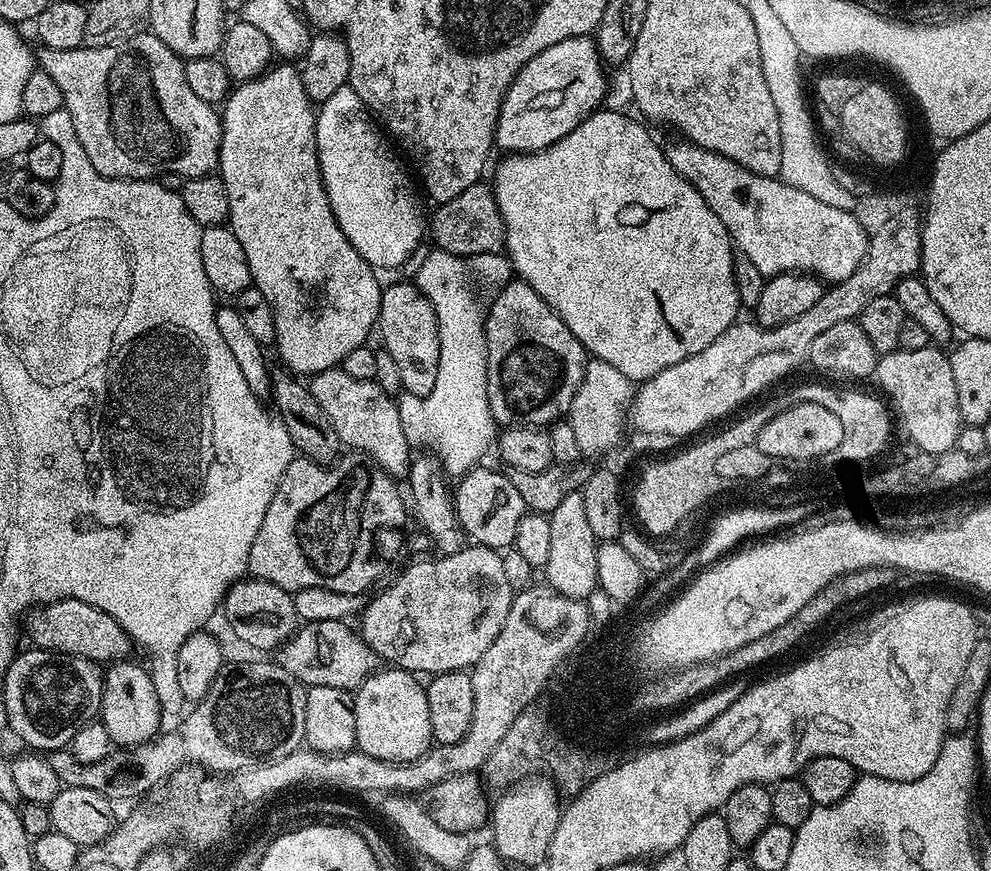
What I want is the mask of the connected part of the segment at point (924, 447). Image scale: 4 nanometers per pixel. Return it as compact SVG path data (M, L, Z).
M929 346L922 350L900 348L895 352L883 353L877 359L874 380L884 387L883 395L890 401L898 420L900 415L909 438L920 447L918 449L921 453L950 452L957 447L956 439L960 436L960 428L962 429L958 410L958 390L954 390L954 370L950 370L948 357L939 347Z

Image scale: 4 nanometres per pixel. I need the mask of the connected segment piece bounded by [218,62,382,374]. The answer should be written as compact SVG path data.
M280 62L269 67L262 76L255 76L252 80L237 83L228 93L227 100L222 105L220 125L222 126L222 138L220 139L220 163L218 175L224 179L226 194L230 198L230 210L227 223L230 225L234 238L242 242L242 250L246 250L246 262L250 262L250 274L255 288L262 290L262 298L270 302L274 310L274 330L276 331L276 343L274 351L280 355L280 360L285 369L293 374L315 374L325 371L327 368L335 368L343 365L346 354L355 348L363 348L369 343L368 335L373 335L380 319L380 293L382 283L378 277L377 269L373 268L350 246L346 234L342 234L342 226L334 218L334 210L330 206L330 198L326 194L326 186L322 182L320 163L318 162L318 150L316 149L316 113L314 101L306 94L306 86L302 82L299 71L291 63Z

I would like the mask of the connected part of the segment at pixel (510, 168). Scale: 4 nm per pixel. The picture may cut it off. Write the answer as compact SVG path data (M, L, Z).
M597 110L585 118L581 124L574 126L566 138L554 142L537 152L527 154L508 154L504 161L496 168L496 177L490 180L492 192L498 202L498 210L504 219L504 248L509 260L512 261L512 271L521 280L525 280L542 298L553 308L570 326L570 334L582 342L584 351L589 357L610 362L614 370L626 374L633 382L648 380L658 370L666 370L666 366L674 366L674 362L683 362L684 359L706 350L722 330L731 324L737 323L742 305L738 298L738 286L734 282L734 245L732 236L722 226L722 218L706 206L706 198L682 178L670 166L663 147L656 145L656 140L639 124L639 119L631 120L620 112L604 112Z

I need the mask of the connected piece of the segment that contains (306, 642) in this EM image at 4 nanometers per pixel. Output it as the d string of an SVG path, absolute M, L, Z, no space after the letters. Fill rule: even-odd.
M314 621L297 627L295 636L281 644L278 649L278 663L290 674L294 674L301 684L314 686L334 686L355 690L360 683L377 671L378 658L370 646L361 638L359 631L351 623L338 621Z

